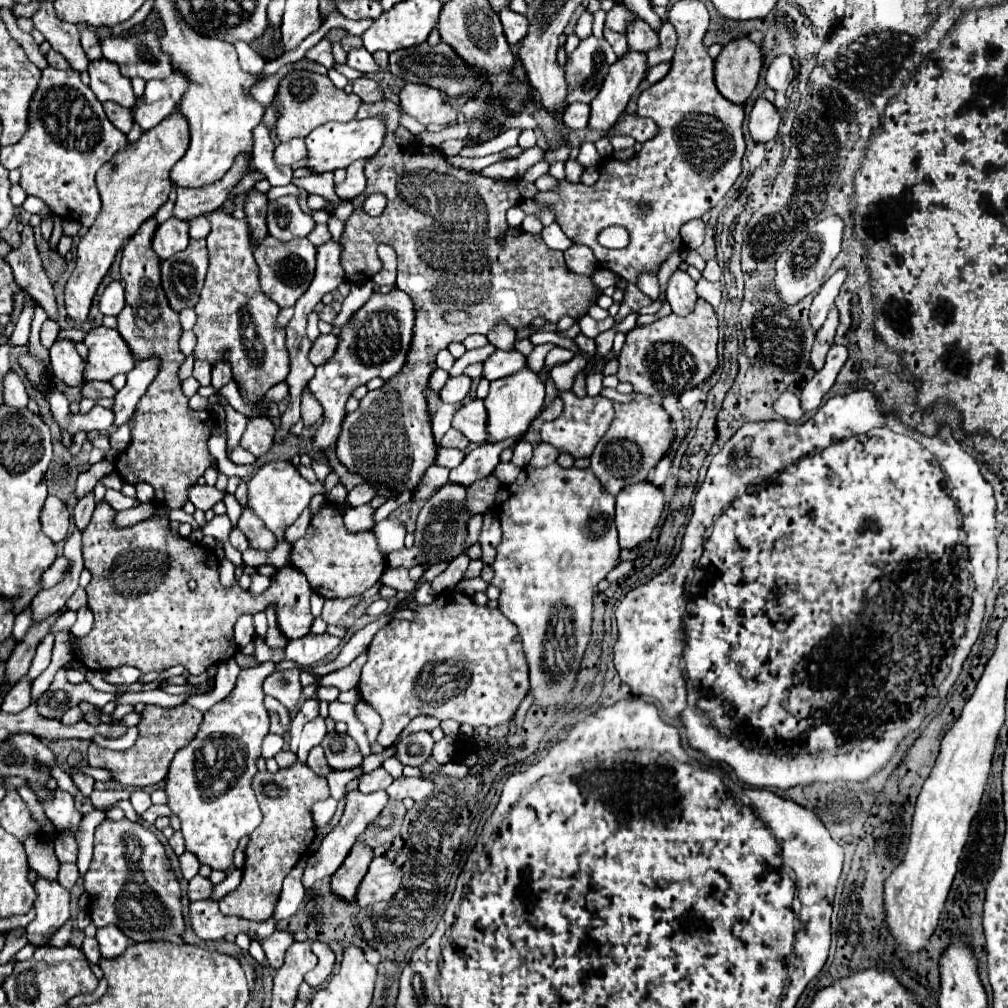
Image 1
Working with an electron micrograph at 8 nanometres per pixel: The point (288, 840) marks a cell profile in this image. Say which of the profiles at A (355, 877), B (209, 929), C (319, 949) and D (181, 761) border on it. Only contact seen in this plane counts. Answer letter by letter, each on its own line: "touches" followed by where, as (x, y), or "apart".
A: apart
B: touches (239, 916)
C: apart
D: touches (257, 803)

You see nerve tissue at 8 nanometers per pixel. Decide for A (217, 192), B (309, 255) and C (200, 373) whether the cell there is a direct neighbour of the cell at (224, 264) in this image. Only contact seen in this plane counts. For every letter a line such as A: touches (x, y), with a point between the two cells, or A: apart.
A: touches (212, 211)
B: touches (259, 280)
C: touches (204, 360)

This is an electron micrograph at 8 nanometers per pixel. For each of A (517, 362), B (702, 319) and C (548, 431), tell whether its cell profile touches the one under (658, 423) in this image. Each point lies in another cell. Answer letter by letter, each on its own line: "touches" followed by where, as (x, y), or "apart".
A: apart
B: touches (651, 398)
C: touches (605, 430)

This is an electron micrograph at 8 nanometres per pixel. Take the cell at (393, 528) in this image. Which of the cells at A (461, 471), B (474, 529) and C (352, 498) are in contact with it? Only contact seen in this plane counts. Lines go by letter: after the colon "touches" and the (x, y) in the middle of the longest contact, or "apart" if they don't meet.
A: apart
B: apart
C: apart

